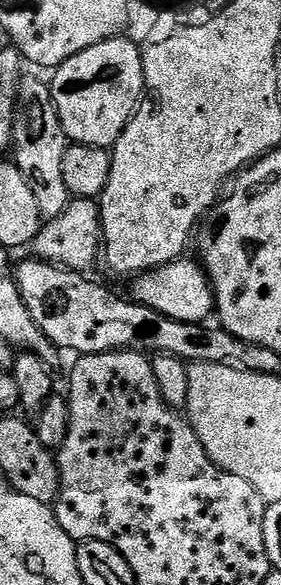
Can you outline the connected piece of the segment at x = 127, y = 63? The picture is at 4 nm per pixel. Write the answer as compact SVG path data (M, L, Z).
M121 35L119 37L111 37L106 39L102 43L94 43L94 47L86 47L86 51L82 51L78 55L74 55L70 59L66 59L60 65L55 66L54 72L56 73L50 80L50 101L54 106L54 117L58 122L59 128L62 130L63 136L67 138L69 142L78 145L92 145L96 149L111 150L112 146L116 144L116 140L119 139L122 131L128 126L129 121L132 120L134 114L137 112L138 106L136 104L140 101L140 92L145 92L146 86L144 83L144 71L142 68L142 53L132 41L127 41L127 36Z

